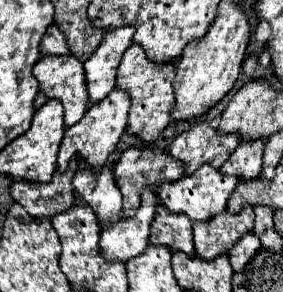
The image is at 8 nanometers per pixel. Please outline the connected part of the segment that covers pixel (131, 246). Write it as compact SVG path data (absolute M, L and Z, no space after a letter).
M150 189L142 193L142 205L134 219L120 219L112 229L102 229L100 233L100 253L106 261L128 263L130 259L144 253L148 247L150 223L158 207L158 195Z

